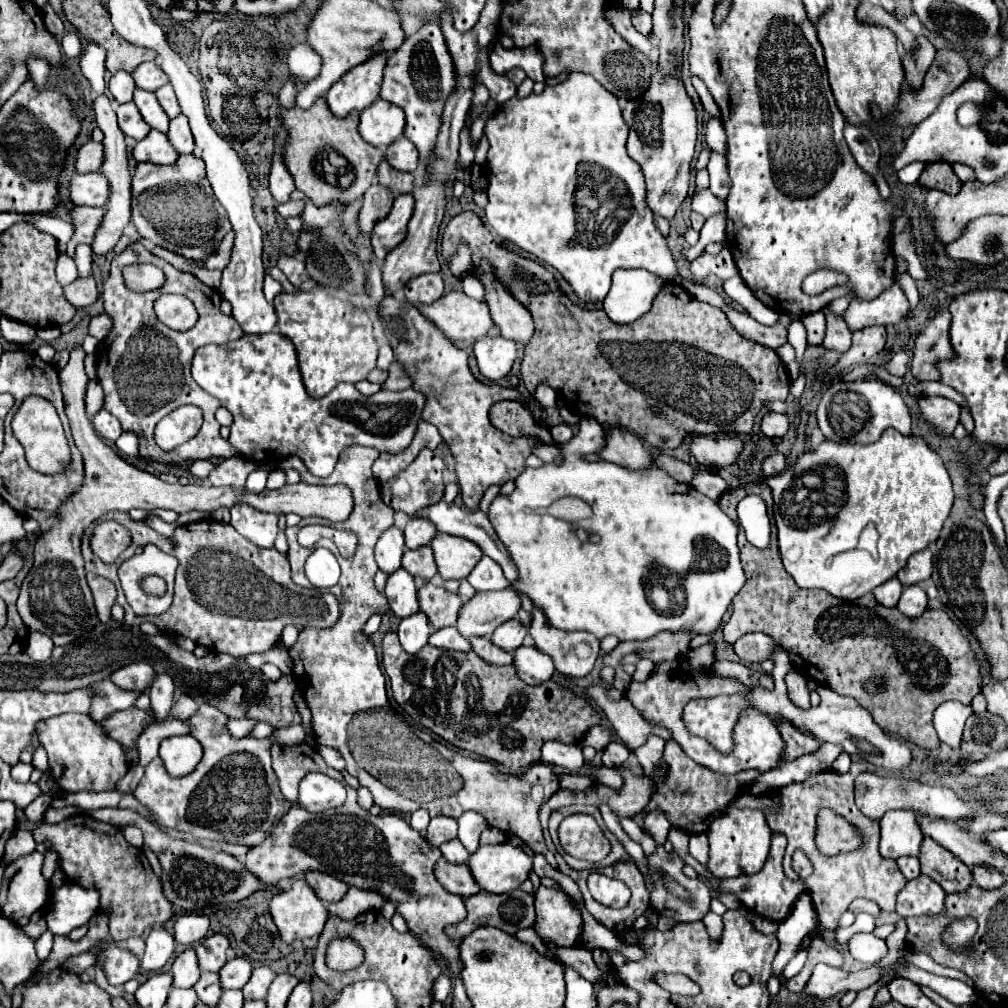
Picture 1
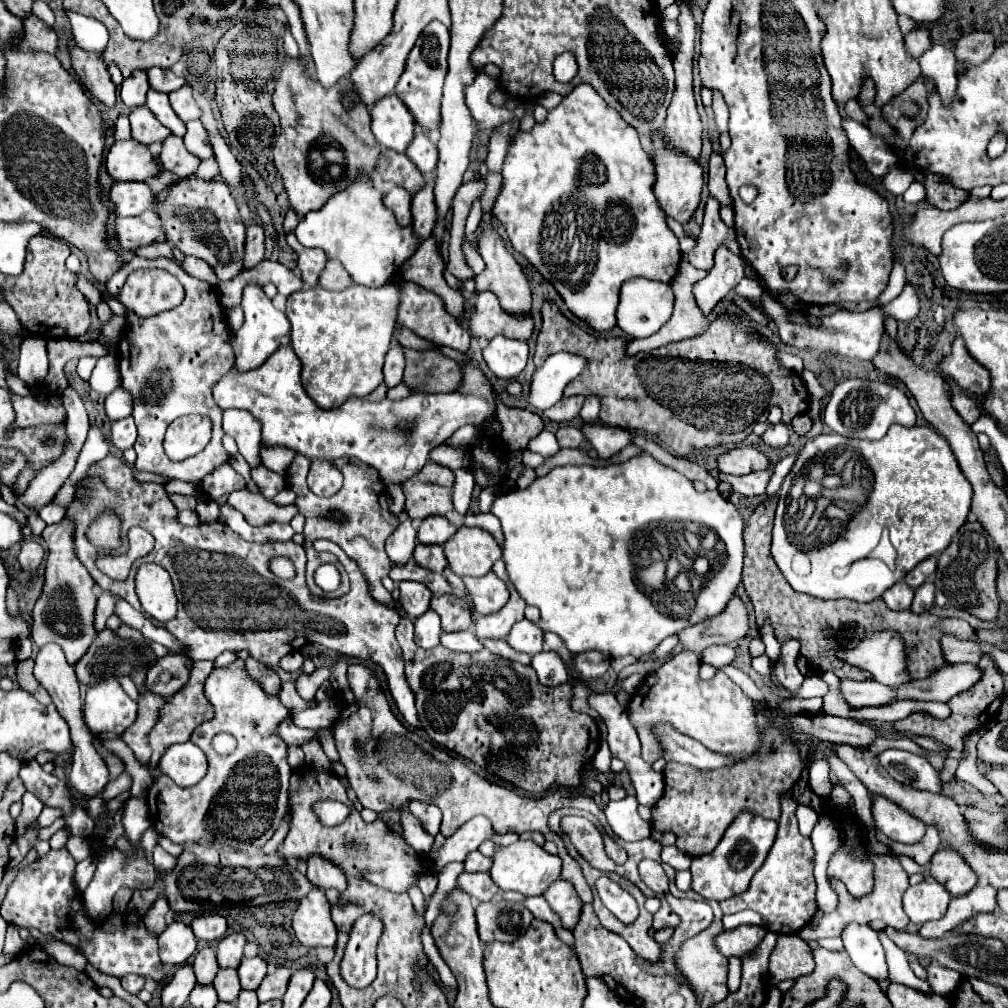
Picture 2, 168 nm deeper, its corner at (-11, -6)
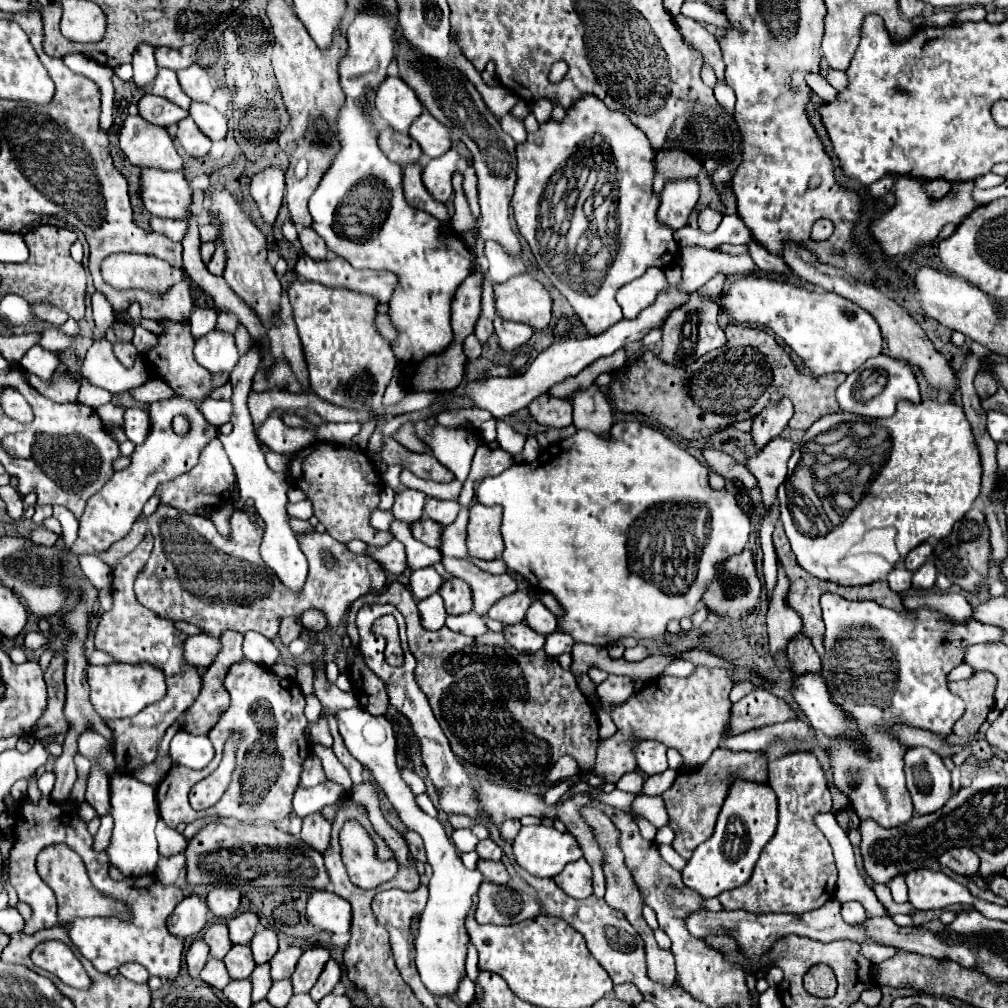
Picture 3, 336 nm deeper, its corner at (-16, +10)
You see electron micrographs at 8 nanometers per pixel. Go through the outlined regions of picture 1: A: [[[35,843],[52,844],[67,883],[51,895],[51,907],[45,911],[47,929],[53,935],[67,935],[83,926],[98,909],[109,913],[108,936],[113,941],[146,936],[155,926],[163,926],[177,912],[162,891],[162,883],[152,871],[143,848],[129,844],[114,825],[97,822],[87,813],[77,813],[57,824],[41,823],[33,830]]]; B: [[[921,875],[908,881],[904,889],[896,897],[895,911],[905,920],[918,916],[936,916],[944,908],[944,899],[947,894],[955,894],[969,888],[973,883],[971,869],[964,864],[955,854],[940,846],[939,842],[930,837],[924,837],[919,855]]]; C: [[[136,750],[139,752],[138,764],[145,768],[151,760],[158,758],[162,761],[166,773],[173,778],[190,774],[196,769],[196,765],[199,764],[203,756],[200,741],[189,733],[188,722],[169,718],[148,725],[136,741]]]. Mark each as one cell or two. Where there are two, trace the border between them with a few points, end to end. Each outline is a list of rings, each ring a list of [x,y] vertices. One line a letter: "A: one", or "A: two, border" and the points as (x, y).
A: two, border (68, 882), (88, 888), (93, 886), (99, 894), (100, 908)
B: two, border (921, 875), (925, 874), (931, 877), (946, 895)
C: two, border (189, 733), (166, 737), (158, 746), (158, 757)

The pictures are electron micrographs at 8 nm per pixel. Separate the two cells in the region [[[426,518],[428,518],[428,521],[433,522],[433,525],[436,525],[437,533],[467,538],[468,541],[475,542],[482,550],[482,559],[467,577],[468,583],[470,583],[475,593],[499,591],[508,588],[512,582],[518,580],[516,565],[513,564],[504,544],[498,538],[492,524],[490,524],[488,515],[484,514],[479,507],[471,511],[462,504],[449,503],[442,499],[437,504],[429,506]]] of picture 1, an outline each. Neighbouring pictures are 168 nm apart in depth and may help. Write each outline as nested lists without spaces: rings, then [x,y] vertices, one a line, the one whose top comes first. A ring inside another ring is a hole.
[[[442,499],[437,504],[429,506],[429,512],[426,518],[428,518],[428,521],[433,522],[433,525],[436,525],[437,533],[459,536],[461,538],[467,538],[468,541],[475,542],[480,547],[480,550],[482,550],[483,555],[492,558],[492,561],[500,564],[504,577],[506,577],[508,582],[512,583],[518,580],[516,565],[513,564],[512,558],[509,557],[504,544],[498,538],[492,524],[490,524],[488,515],[484,514],[479,507],[471,511],[465,506],[462,506],[462,504],[449,503]]]
[[[483,555],[482,559],[467,577],[475,593],[499,591],[511,586],[501,569],[500,564]]]

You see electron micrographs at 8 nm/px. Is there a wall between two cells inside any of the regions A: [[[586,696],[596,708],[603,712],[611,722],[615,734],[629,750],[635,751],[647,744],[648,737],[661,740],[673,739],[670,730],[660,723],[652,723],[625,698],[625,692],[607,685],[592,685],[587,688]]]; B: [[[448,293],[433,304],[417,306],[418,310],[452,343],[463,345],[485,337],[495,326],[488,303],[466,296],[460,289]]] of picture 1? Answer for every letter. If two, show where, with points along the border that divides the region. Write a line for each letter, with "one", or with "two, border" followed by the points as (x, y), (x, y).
A: one
B: one

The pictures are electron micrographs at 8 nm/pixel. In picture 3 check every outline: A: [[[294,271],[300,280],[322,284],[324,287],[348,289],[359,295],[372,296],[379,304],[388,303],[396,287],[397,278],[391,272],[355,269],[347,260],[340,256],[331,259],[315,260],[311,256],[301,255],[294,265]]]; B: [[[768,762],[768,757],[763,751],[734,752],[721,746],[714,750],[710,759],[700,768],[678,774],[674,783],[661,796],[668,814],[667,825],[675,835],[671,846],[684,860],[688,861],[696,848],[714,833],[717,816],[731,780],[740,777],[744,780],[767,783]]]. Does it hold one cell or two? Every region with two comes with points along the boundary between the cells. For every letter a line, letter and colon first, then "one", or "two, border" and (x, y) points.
A: one
B: one

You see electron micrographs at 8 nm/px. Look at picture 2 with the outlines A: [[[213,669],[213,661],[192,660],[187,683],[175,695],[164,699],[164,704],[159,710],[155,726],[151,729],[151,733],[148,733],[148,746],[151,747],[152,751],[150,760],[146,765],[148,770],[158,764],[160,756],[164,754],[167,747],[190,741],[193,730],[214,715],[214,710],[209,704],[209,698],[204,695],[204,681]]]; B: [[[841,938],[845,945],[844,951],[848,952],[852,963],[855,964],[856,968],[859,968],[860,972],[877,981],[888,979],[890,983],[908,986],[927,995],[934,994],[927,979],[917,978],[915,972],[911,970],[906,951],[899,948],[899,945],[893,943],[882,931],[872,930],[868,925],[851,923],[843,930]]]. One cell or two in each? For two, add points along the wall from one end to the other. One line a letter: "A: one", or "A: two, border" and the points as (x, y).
A: one
B: two, border (878, 932), (879, 940), (884, 950), (888, 978)

